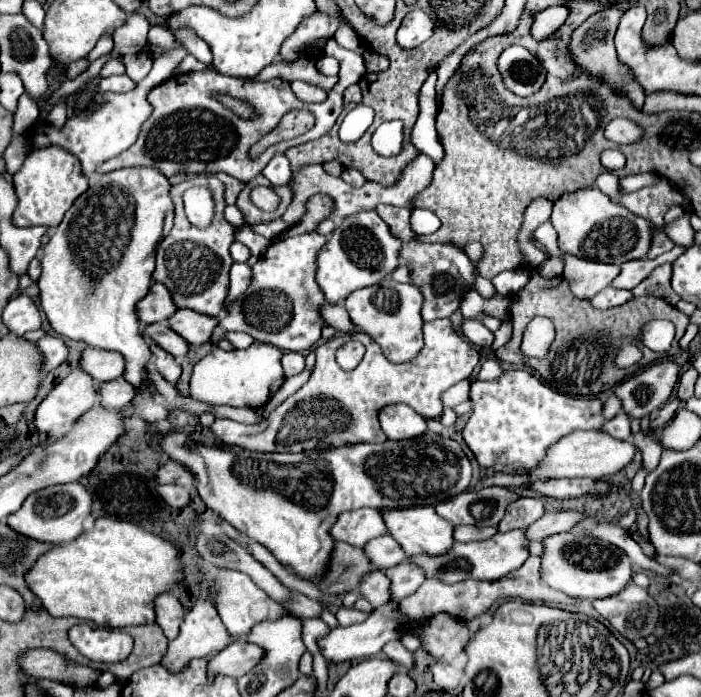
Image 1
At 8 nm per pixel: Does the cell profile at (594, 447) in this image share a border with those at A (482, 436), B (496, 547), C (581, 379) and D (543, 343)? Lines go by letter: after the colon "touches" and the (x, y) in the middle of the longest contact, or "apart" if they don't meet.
A: touches (545, 451)
B: apart
C: apart
D: apart

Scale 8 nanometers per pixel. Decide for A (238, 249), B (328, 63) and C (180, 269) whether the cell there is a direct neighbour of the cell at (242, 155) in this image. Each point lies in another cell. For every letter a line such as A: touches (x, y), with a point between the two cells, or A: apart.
A: apart
B: touches (335, 59)
C: touches (203, 174)

